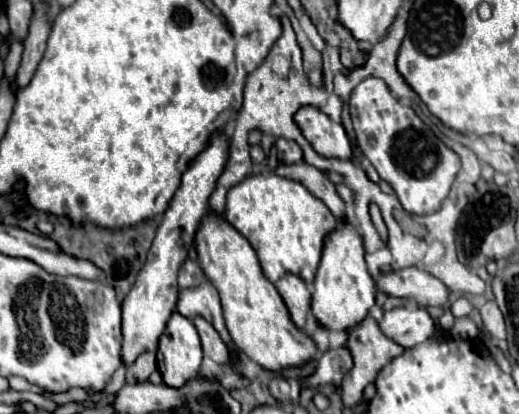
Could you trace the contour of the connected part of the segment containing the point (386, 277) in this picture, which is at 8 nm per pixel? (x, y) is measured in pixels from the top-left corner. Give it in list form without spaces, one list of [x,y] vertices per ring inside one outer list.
[[[403,268],[381,272],[377,278],[377,288],[385,296],[411,298],[419,306],[443,306],[447,302],[447,288],[441,280],[431,276],[421,268]]]

